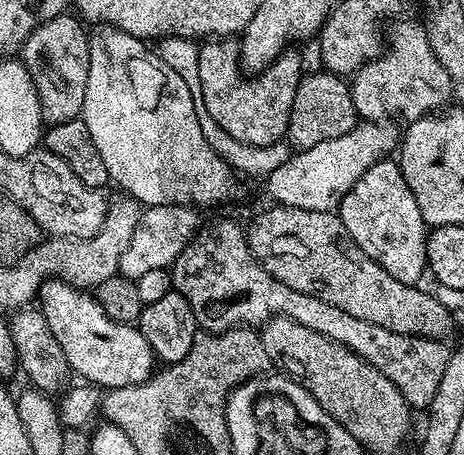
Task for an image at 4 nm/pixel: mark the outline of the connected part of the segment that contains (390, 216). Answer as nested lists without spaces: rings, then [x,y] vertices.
[[[388,157],[380,159],[363,174],[349,189],[349,193],[343,195],[343,200],[338,205],[337,214],[345,225],[347,236],[352,239],[361,250],[366,253],[389,277],[397,277],[397,281],[412,285],[420,282],[419,278],[427,271],[427,236],[429,228],[421,217],[421,209],[417,209],[417,200],[409,185],[405,185],[403,174],[398,162]]]

